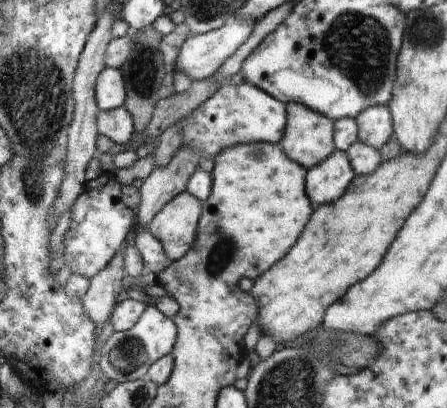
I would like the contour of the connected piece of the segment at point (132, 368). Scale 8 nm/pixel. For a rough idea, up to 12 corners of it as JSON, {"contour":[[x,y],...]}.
{"contour":[[148,305],[110,332],[97,366],[116,384],[141,379],[172,352],[172,318]]}

